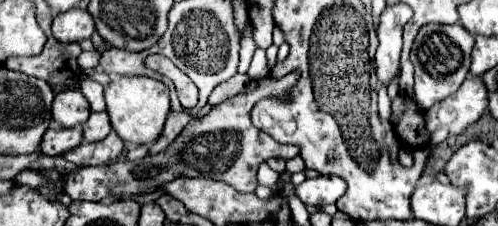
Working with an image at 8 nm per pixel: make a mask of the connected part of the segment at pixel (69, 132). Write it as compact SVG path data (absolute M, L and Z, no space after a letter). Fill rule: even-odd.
M52 126L46 130L40 150L48 156L58 156L64 154L68 150L72 150L74 146L78 146L84 140L82 136L82 128L74 126L74 128L62 128L62 126Z

